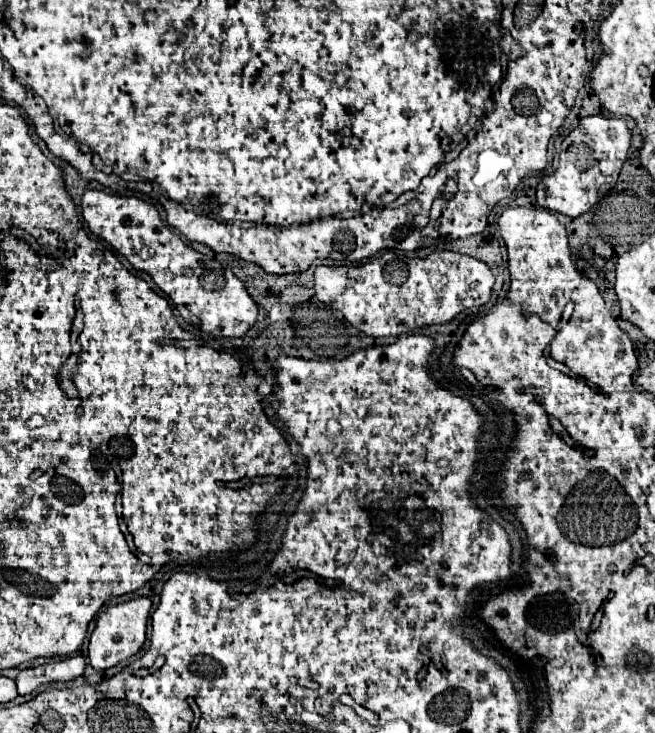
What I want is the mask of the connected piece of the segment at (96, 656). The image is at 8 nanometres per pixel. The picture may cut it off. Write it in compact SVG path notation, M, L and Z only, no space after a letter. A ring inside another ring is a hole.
M136 597L120 605L110 605L104 613L100 613L96 621L96 629L90 637L90 647L88 647L90 665L96 671L106 671L110 667L116 667L118 663L130 659L142 649L146 641L146 623L148 623L150 607L152 607L152 601L148 597Z

